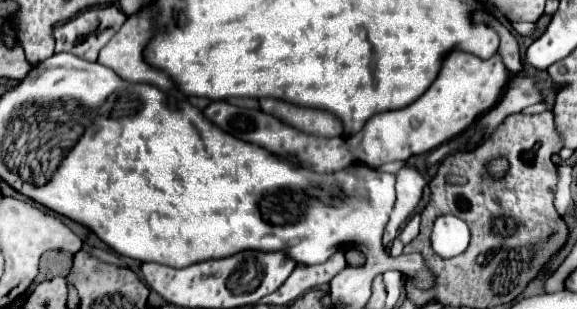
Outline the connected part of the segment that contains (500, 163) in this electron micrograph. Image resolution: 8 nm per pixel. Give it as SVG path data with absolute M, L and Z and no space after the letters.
M499 157L499 159L493 159L489 165L487 165L487 173L493 177L493 179L503 179L503 175L507 175L509 171L509 161L505 157Z

